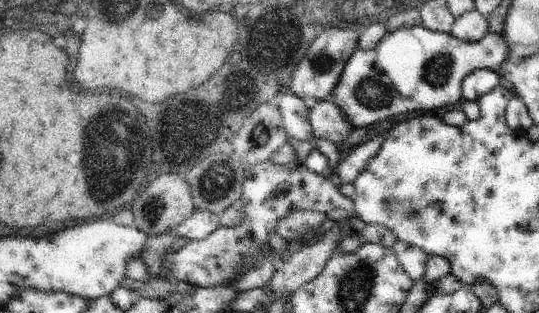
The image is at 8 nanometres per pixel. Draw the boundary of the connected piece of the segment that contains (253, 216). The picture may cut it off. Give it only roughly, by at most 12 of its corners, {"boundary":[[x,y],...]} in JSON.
{"boundary":[[305,163],[245,167],[243,219],[181,241],[163,267],[195,289],[271,281],[269,231],[295,211],[355,211]]}

